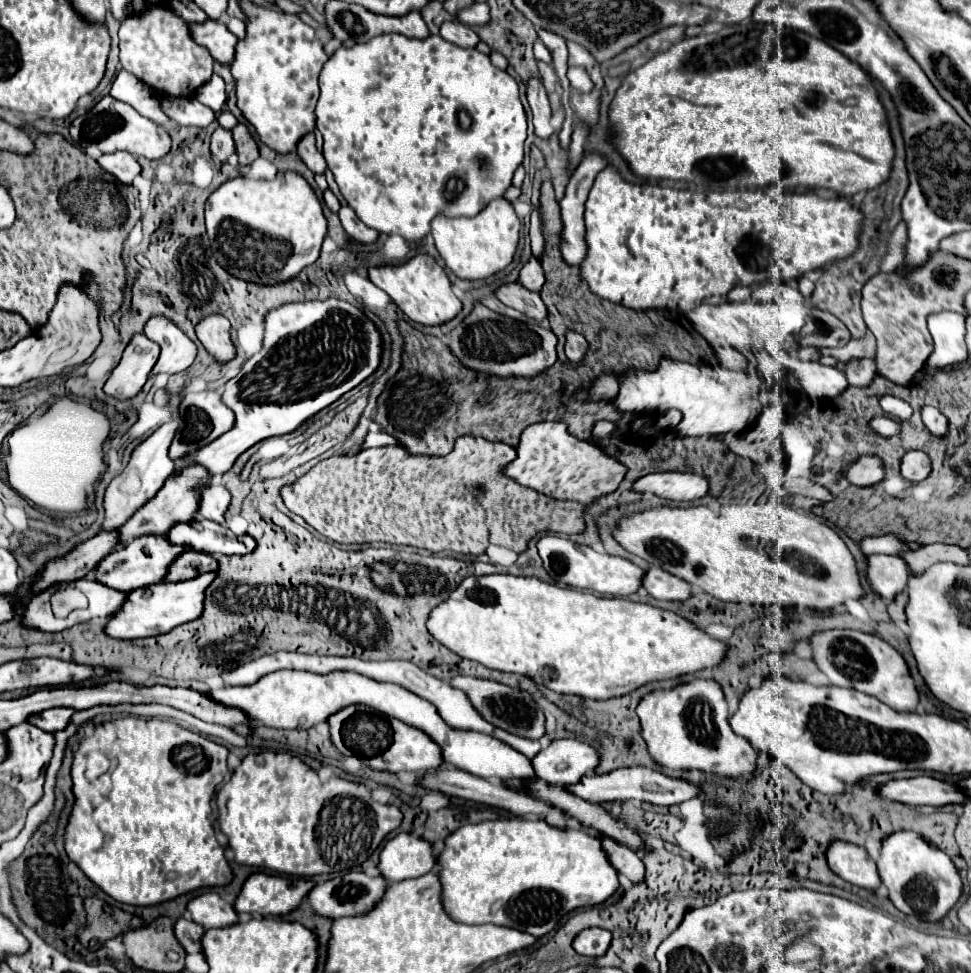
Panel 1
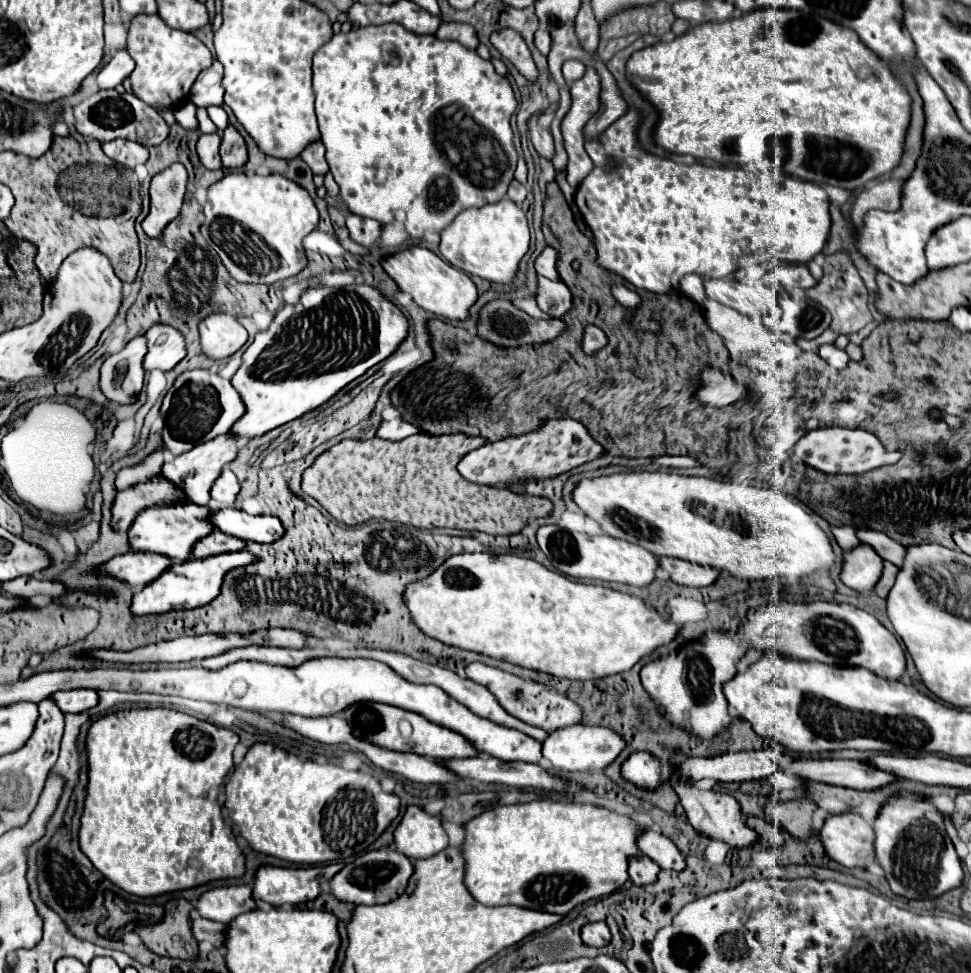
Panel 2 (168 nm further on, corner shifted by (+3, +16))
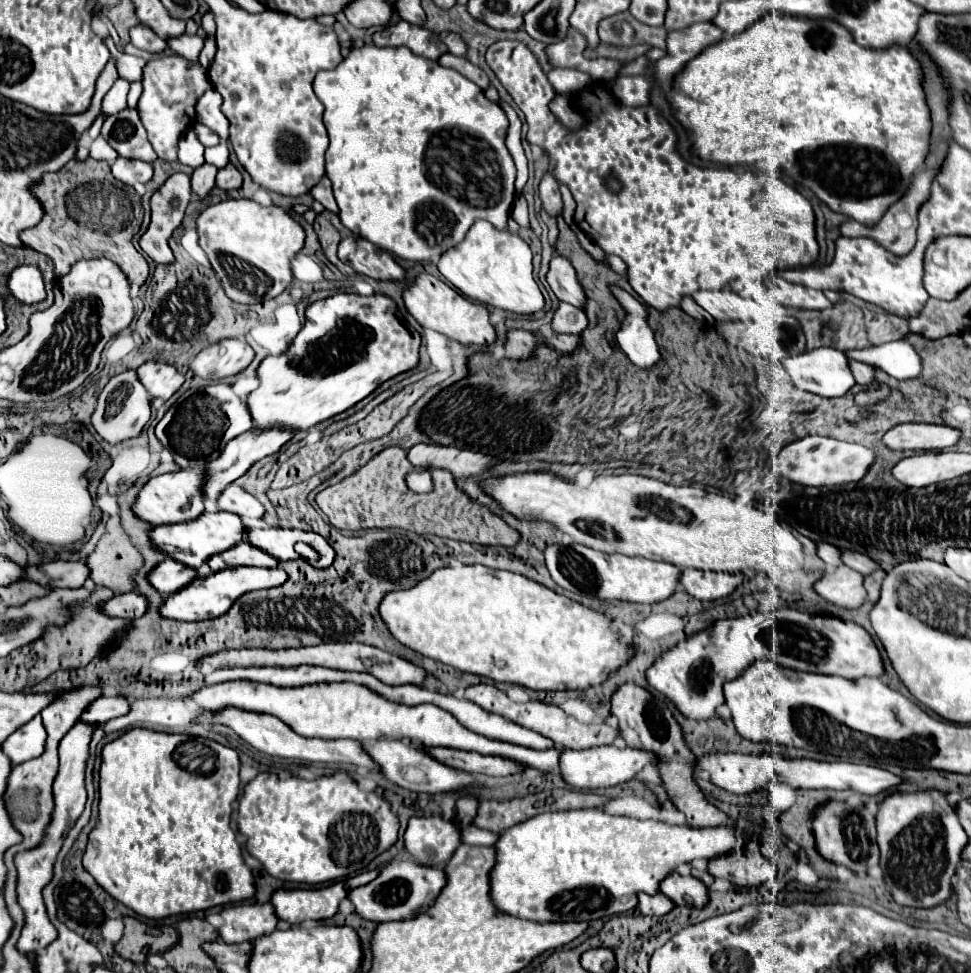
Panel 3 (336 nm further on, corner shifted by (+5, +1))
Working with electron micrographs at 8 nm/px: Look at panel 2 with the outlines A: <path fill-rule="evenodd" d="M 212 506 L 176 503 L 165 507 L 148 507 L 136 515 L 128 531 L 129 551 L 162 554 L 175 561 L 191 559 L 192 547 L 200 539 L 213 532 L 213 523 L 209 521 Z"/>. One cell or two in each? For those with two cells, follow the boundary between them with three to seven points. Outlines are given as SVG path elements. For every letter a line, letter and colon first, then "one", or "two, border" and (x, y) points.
A: one

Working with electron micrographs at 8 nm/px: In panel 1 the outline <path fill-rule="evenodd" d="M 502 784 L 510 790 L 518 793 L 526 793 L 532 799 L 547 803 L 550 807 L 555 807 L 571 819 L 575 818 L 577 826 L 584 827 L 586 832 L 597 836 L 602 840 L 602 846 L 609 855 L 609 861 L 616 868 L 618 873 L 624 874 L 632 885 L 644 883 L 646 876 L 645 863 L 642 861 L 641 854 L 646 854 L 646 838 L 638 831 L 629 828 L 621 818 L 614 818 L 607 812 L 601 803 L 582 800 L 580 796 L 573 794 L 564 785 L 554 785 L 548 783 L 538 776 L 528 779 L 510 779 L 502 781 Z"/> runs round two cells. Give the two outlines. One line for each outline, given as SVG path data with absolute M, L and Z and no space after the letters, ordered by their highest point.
M538 776L528 779L510 779L502 781L502 784L510 790L514 790L518 793L526 793L532 799L541 801L541 803L547 803L550 807L555 807L558 811L563 812L567 816L571 816L571 819L575 818L577 826L584 827L584 829L592 829L594 832L599 833L601 836L606 836L611 841L622 844L623 847L631 848L636 853L646 854L646 838L644 835L640 835L638 831L629 828L621 818L614 818L607 812L601 803L594 801L582 800L580 796L573 794L573 791L569 791L564 785L554 785L548 783Z
M586 829L586 832L590 832L602 840L602 846L608 852L609 861L618 873L624 874L632 885L644 883L646 868L640 853L636 853L631 848L623 847L622 844L611 841L592 829Z

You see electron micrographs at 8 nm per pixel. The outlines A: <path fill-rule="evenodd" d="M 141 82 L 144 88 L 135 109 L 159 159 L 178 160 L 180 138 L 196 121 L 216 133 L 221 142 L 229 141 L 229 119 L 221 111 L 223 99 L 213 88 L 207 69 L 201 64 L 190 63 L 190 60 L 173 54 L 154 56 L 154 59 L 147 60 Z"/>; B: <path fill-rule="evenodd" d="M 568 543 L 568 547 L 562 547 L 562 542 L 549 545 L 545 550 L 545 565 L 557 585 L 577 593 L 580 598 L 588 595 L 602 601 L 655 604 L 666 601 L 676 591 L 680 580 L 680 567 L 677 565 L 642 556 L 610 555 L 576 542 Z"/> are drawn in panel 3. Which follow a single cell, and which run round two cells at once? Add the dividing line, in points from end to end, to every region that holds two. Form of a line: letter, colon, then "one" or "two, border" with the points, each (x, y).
A: two, border (212, 88), (208, 88), (197, 99), (194, 107), (195, 121)
B: one

